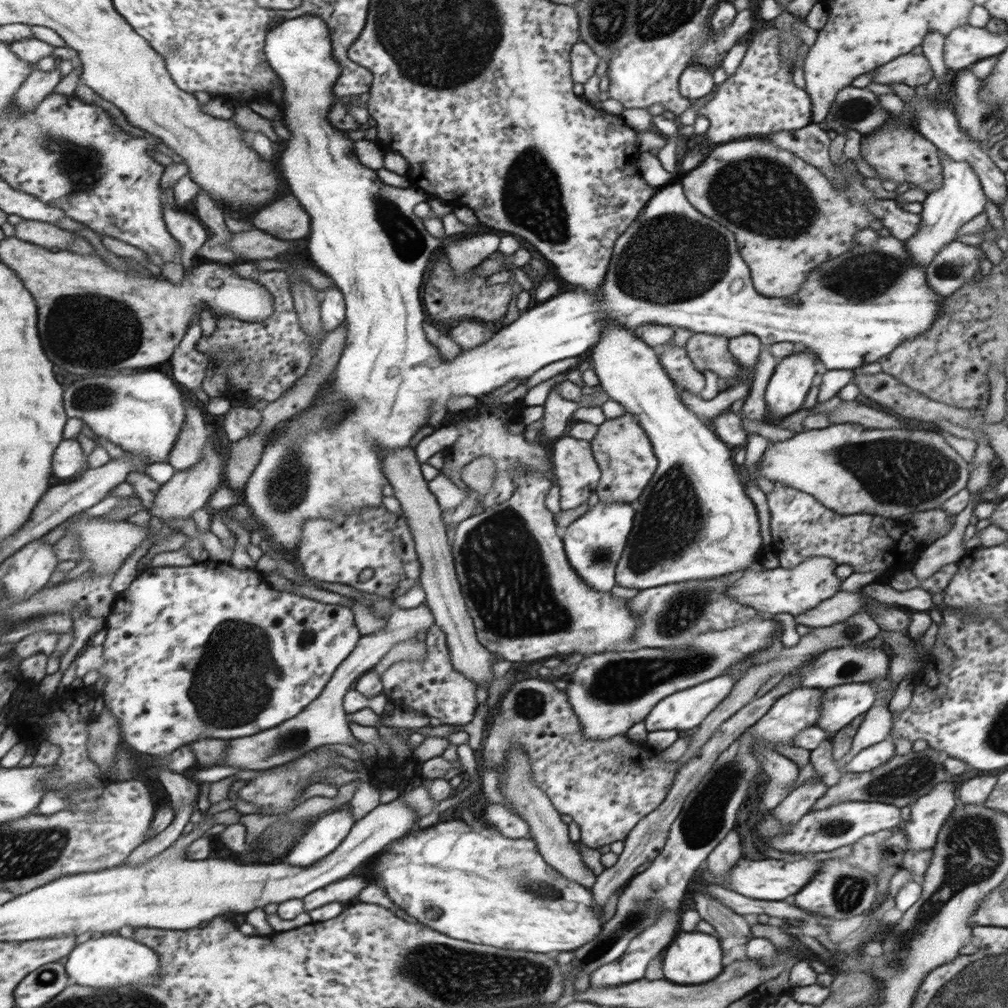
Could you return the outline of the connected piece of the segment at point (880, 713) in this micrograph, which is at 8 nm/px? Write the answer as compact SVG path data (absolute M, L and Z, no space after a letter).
M887 674L873 677L867 680L867 685L875 687L875 702L871 708L865 712L859 728L852 737L851 748L849 752L836 762L836 766L842 770L843 764L853 759L853 756L863 750L863 748L876 744L879 741L885 741L891 738L891 712L888 711L888 703L893 696L893 688L897 687L897 682L889 682Z

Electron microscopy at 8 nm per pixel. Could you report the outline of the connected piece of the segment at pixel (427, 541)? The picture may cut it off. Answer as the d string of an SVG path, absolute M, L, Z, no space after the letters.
M411 447L387 451L382 458L382 469L389 478L394 489L394 496L399 500L402 512L408 519L416 542L416 553L421 563L420 587L424 592L423 604L432 614L434 624L439 626L447 636L447 647L451 654L452 666L455 670L471 679L471 682L485 684L485 689L492 681L491 655L486 646L479 644L476 639L473 621L467 614L460 583L456 579L454 562L450 547L447 545L445 526L442 524L441 512L434 494L429 492L427 482L421 477L421 463L417 460Z

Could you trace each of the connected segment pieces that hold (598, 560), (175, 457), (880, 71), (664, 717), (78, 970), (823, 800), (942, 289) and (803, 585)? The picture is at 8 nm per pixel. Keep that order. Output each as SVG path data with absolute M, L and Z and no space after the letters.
M598 501L563 528L562 537L568 562L593 590L607 592L615 586L616 564L631 536L634 520L635 511L628 503Z
M186 402L186 421L168 458L175 471L186 471L195 466L204 455L209 435L205 414L201 409Z
M907 53L877 68L871 82L877 84L903 83L910 87L925 84L932 72L923 54Z
M721 675L702 684L691 686L691 688L669 695L669 697L657 703L655 708L648 714L648 717L644 719L645 730L647 732L656 730L680 731L698 726L709 715L709 712L729 694L735 682L736 680L732 676Z
M94 935L89 940L77 945L68 954L66 969L74 984L90 986L91 988L109 988L117 992L129 992L133 988L141 988L159 981L160 954L145 943L134 938L124 938L120 935Z
M926 747L923 751L908 753L904 756L893 757L883 765L877 765L867 772L843 773L839 780L833 785L828 786L824 793L813 803L810 810L822 810L838 802L848 800L870 800L871 802L892 803L893 806L910 806L920 796L923 796L934 784L947 780L943 772L943 761L948 758L945 752Z
M959 241L949 242L940 248L939 253L924 267L925 280L929 286L942 298L953 295L960 286L971 281L973 276L978 277L979 259L985 256L984 250L979 246L966 246Z
M810 556L793 568L777 566L772 569L748 570L733 580L724 594L769 617L780 612L788 612L794 617L816 607L839 591L841 581L833 573L836 566L837 564L825 556Z

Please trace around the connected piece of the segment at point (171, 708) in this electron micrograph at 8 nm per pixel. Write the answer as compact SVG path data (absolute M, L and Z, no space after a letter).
M207 559L189 566L149 566L136 576L125 591L117 594L115 612L105 618L106 639L102 643L105 664L99 670L99 678L105 679L105 690L100 694L107 709L121 719L122 742L131 746L131 750L133 738L143 738L141 742L143 750L149 750L147 754L165 758L173 754L177 748L189 745L189 742L195 742L197 739L221 738L232 741L236 738L253 736L279 727L283 722L304 713L322 696L340 664L351 656L362 637L356 625L356 614L351 607L341 604L323 604L292 592L275 590L264 577L264 574L256 570L240 570L229 562Z

